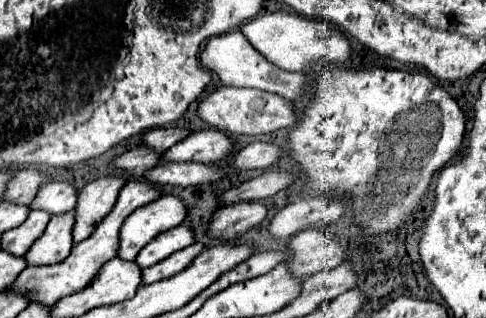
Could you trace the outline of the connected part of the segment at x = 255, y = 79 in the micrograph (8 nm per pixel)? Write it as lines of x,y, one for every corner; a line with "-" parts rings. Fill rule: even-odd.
232,30
228,34
210,38
206,48
200,54
200,60
202,60
202,68
208,72
216,72
224,86
256,88
256,90
264,90
270,94
278,94
286,100
296,100
296,98
304,96
304,80
306,80
304,74
284,72
278,66
274,66
272,62
268,62
256,48
252,48
252,44
244,38
244,34
240,30

